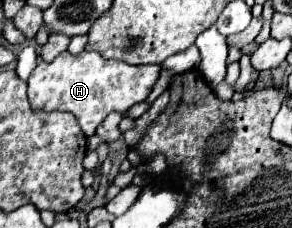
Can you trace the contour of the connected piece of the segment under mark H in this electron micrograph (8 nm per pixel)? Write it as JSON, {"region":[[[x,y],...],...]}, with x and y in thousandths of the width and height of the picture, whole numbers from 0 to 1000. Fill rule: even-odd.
{"region":[[[284,224],[277,241],[209,232],[188,268],[140,268],[99,338],[99,452],[147,487],[236,487],[271,531],[271,557],[312,601],[332,548],[380,496],[428,496],[449,461],[497,443],[517,408],[551,294],[545,285],[435,285],[414,268],[353,259],[325,224]]]}

